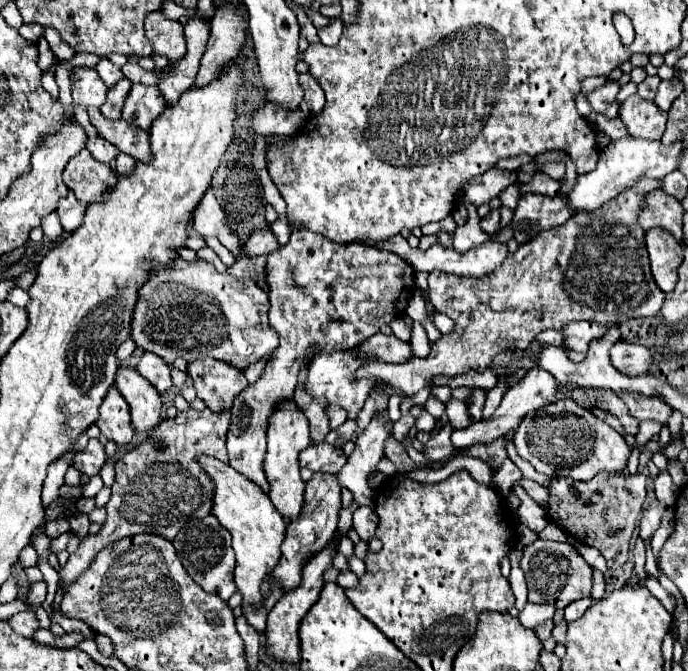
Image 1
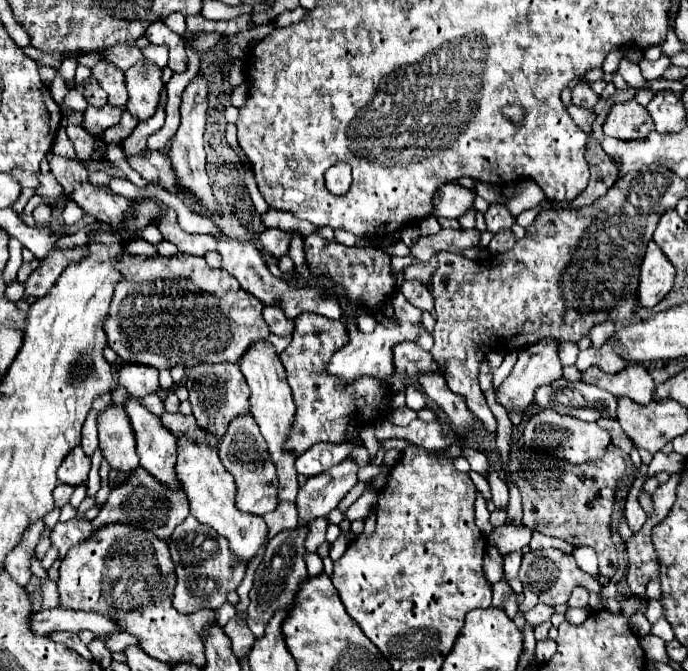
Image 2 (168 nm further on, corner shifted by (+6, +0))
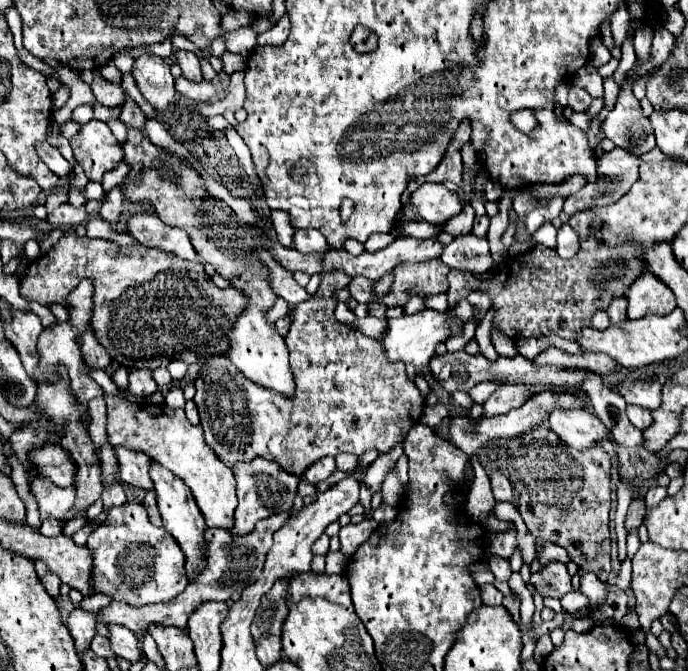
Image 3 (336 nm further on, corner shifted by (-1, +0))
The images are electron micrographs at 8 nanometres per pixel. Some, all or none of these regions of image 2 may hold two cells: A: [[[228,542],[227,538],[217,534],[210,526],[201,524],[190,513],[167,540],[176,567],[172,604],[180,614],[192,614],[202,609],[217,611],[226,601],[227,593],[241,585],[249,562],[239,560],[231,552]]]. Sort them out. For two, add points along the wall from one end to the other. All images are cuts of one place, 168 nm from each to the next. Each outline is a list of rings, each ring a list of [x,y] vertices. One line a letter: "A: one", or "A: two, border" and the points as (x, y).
A: one

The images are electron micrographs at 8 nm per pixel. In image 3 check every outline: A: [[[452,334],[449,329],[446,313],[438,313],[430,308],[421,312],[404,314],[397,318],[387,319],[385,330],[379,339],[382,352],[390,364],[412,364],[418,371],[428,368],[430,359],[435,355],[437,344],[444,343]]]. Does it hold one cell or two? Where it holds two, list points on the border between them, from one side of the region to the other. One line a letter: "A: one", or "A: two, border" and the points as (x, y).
A: one

